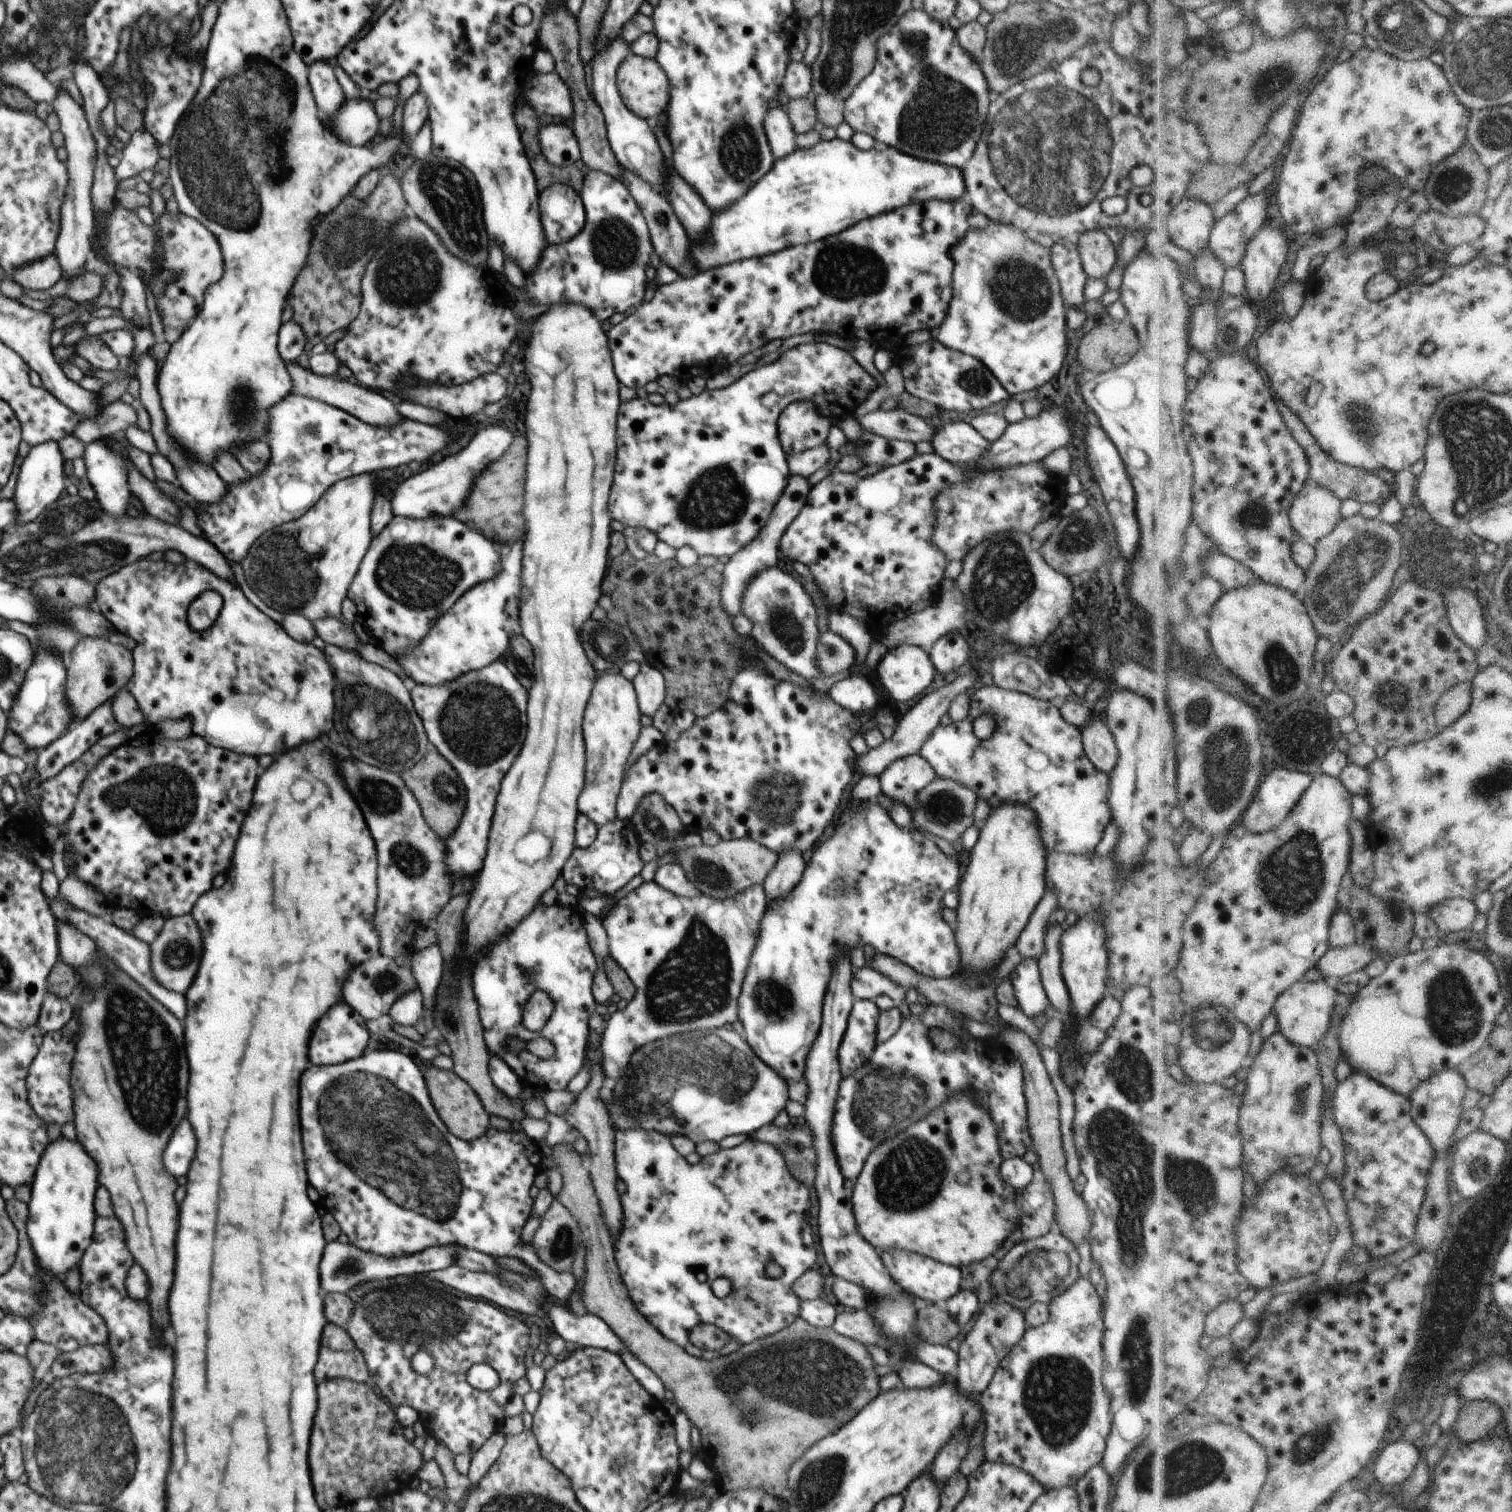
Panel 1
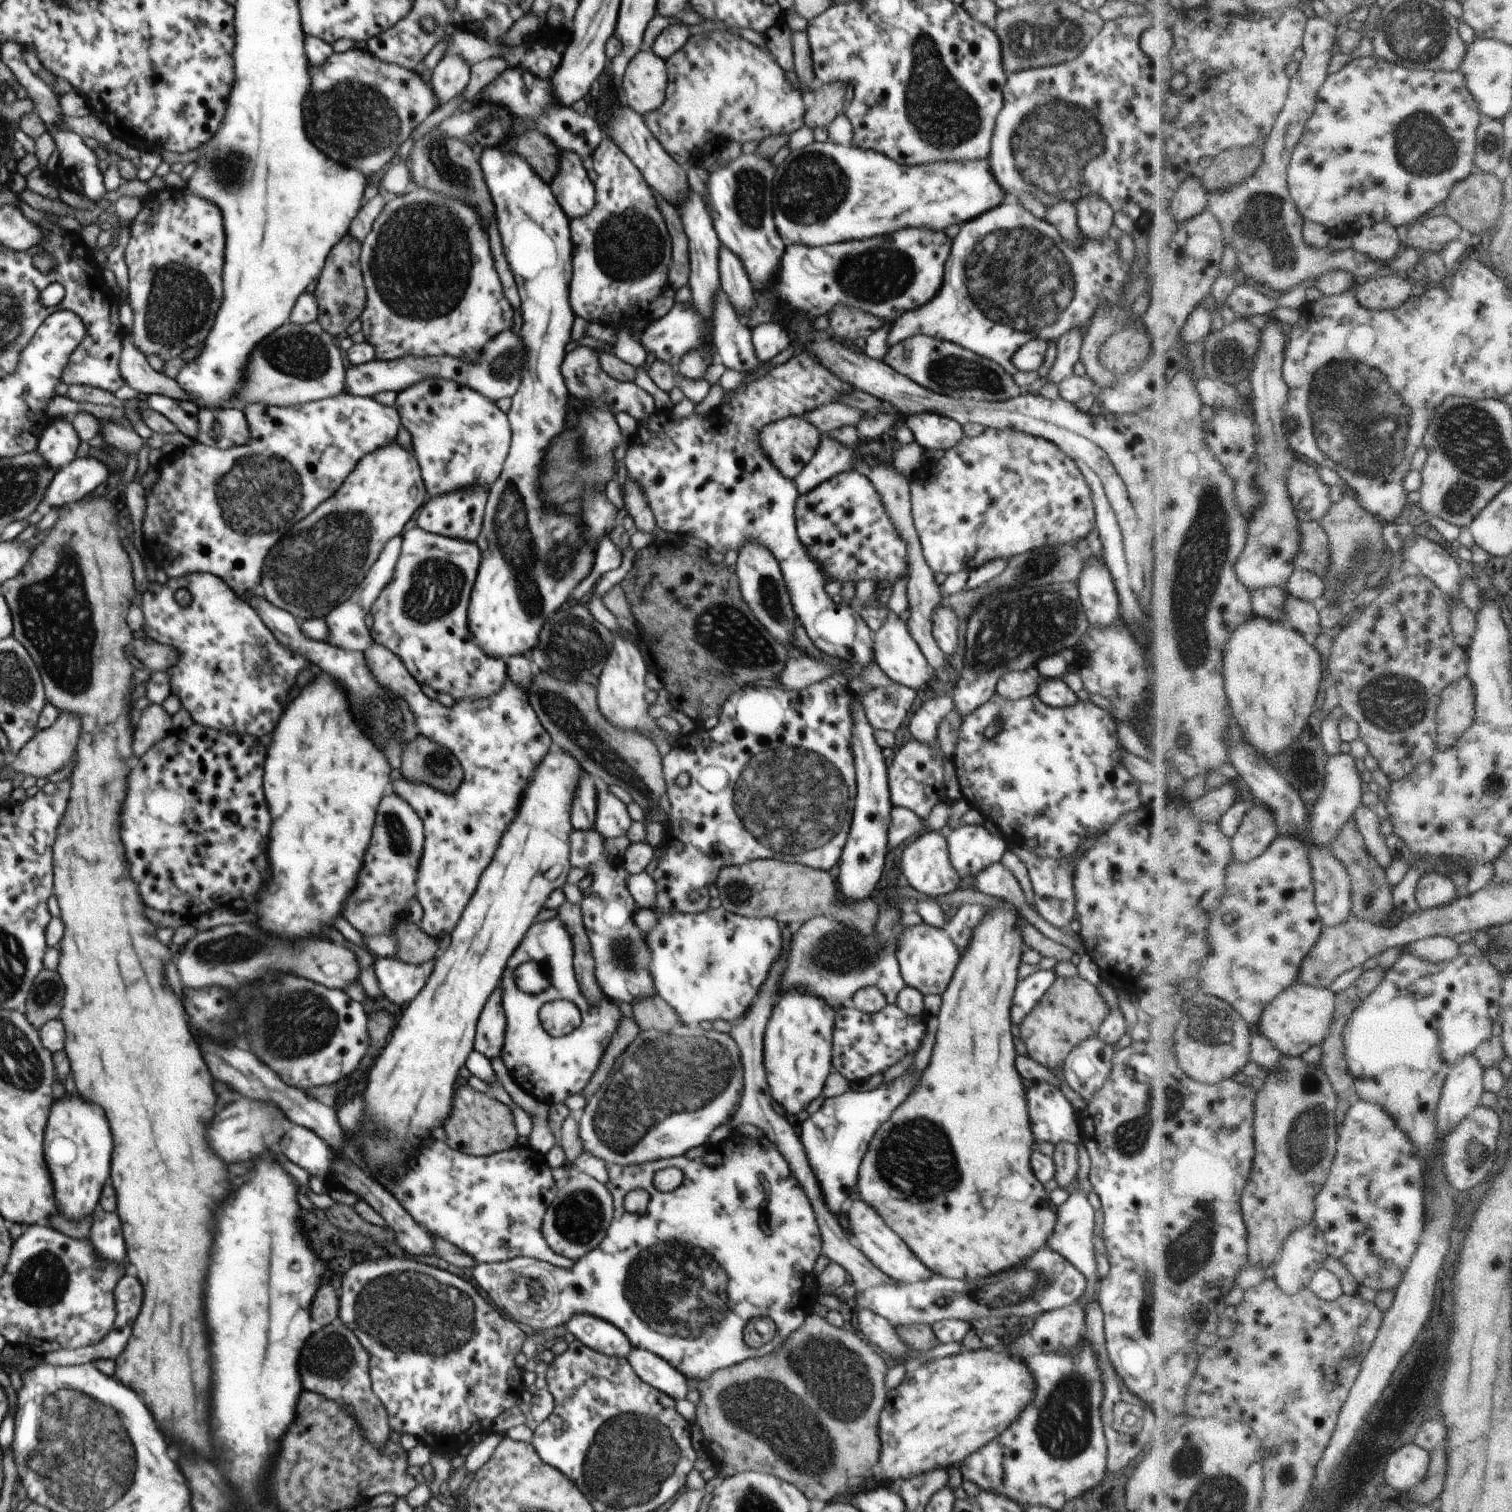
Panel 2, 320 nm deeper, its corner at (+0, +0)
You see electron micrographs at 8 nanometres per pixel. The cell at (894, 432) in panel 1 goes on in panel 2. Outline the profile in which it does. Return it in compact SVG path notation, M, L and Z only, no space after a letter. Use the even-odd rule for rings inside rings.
M832 402L819 406L802 417L810 421L821 434L824 434L842 428L842 426L856 426L863 414L844 403Z

